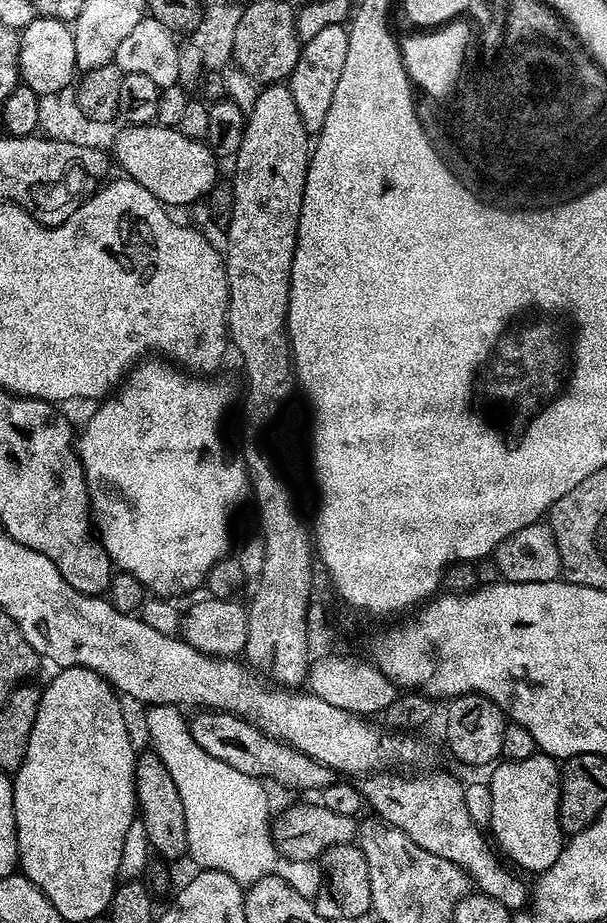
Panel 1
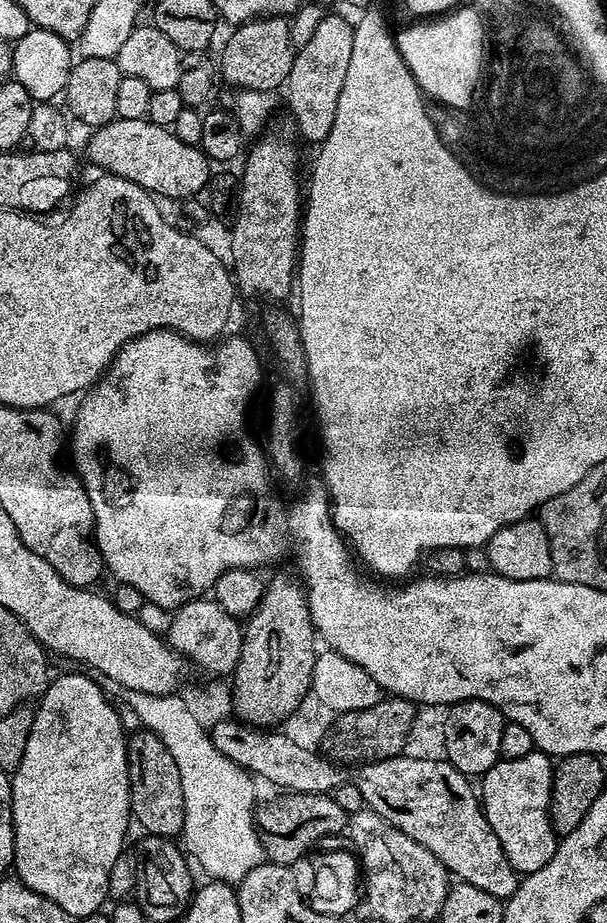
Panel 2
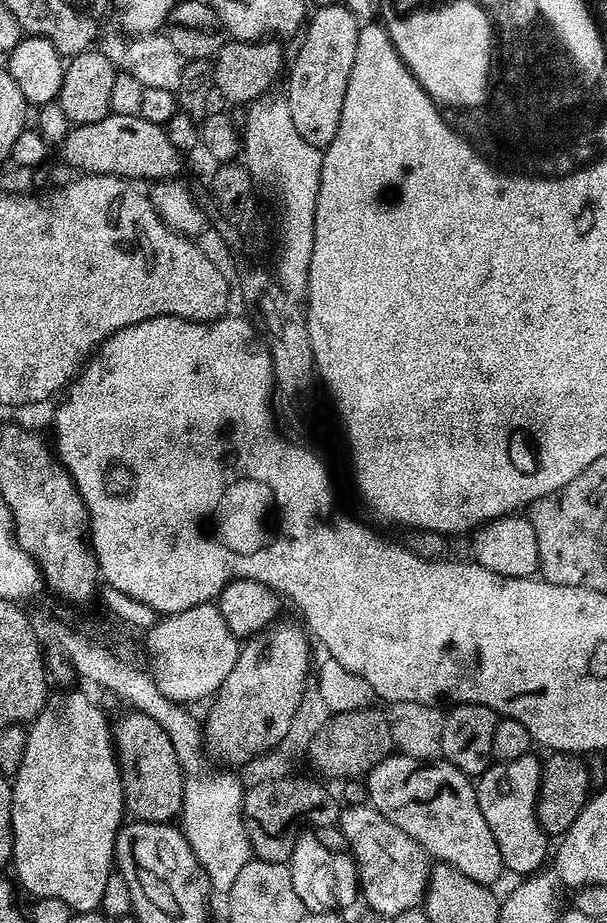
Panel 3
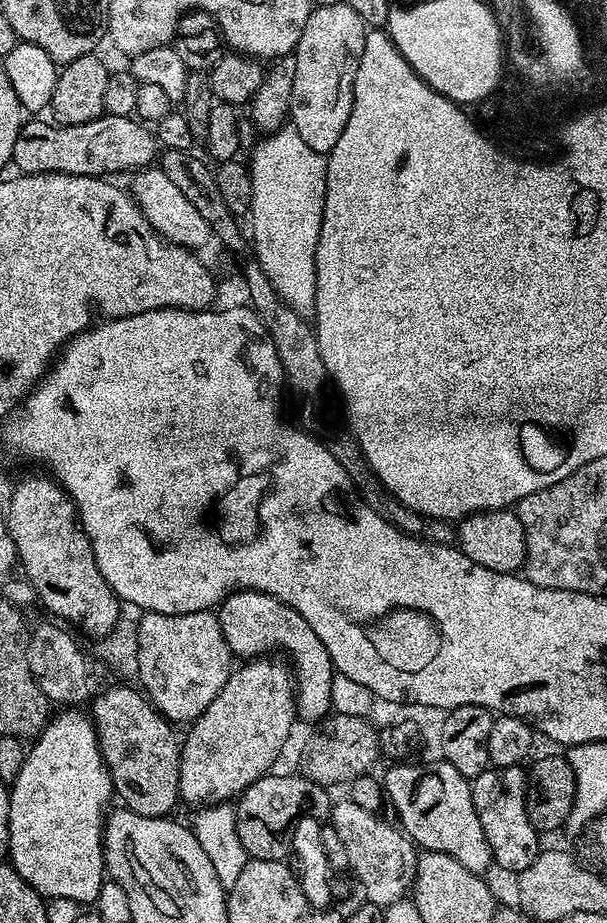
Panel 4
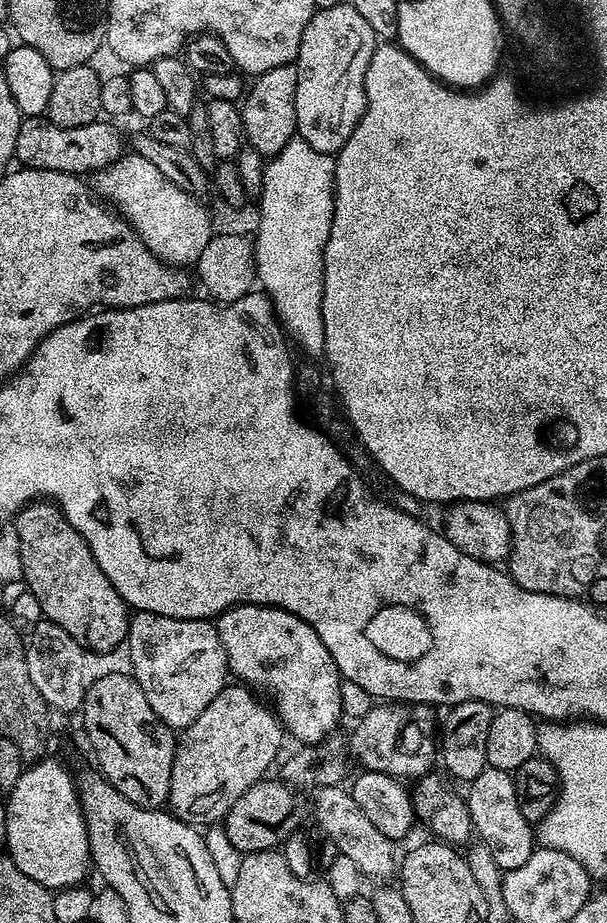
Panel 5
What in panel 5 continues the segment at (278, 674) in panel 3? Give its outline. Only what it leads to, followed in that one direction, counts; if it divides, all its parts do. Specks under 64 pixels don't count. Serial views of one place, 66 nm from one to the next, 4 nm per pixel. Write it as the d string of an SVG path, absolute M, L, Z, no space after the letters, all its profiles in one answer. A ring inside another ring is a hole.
M240 682L229 683L225 688L217 694L214 702L210 702L210 706L206 706L206 710L202 710L202 714L198 714L198 718L194 718L194 722L190 722L190 726L183 729L179 733L176 741L176 753L174 754L174 764L170 770L170 784L168 790L167 807L170 809L172 815L177 816L182 822L191 824L193 826L212 826L217 822L223 821L224 816L228 813L228 808L234 806L234 802L238 802L238 798L242 798L242 794L246 794L246 790L250 790L250 786L254 786L259 780L265 779L269 775L268 767L272 763L277 763L276 755L280 752L280 747L283 746L284 740L286 741L286 732L282 727L279 716L271 707L264 708L265 701L253 689L245 686Z

